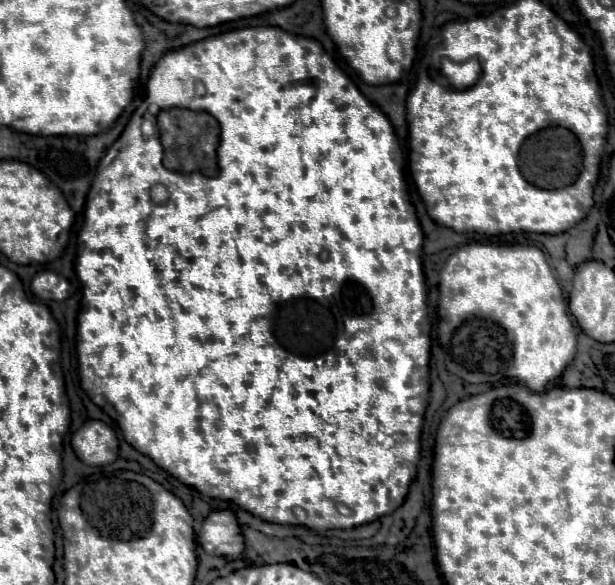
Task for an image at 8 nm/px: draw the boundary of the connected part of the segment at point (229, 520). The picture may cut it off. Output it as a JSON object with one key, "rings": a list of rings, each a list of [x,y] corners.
{"rings":[[[232,510],[212,512],[200,532],[200,546],[212,556],[238,558],[244,552],[244,538]]]}

